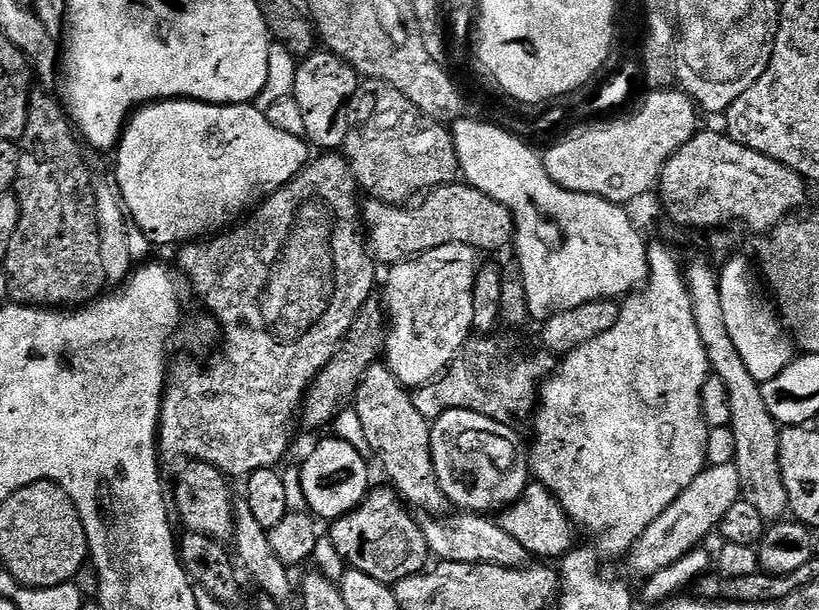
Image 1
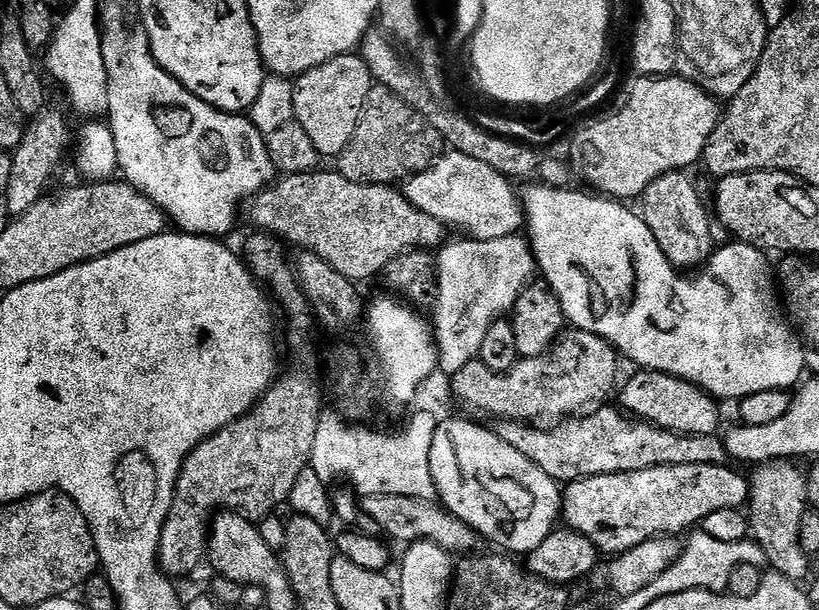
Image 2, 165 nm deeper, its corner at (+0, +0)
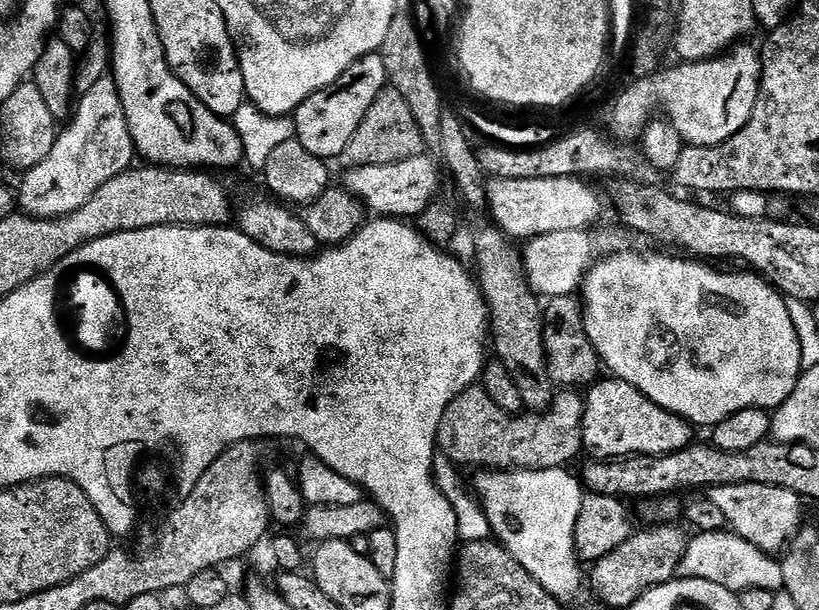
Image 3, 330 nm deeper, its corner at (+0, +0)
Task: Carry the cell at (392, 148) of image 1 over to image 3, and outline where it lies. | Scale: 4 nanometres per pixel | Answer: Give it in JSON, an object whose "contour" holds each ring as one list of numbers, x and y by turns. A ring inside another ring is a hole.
{"contour":[[391,86,384,88,374,98,374,106,366,110,366,118,362,118,362,126,354,130,354,138,346,145,342,157,343,167,361,168,362,166,390,166,390,162,406,162,406,158,425,155,426,141,422,130,418,130,418,122,414,122,414,114,410,114,410,106,406,106,406,98,398,94]]}

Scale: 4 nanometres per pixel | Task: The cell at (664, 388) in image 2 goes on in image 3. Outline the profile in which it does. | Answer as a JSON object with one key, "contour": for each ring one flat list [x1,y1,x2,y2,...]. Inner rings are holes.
{"contour":[[604,378,591,385,584,396,584,417,580,420,583,451,598,460,630,456,665,456,693,443,693,425,678,414,650,402,630,382]]}

